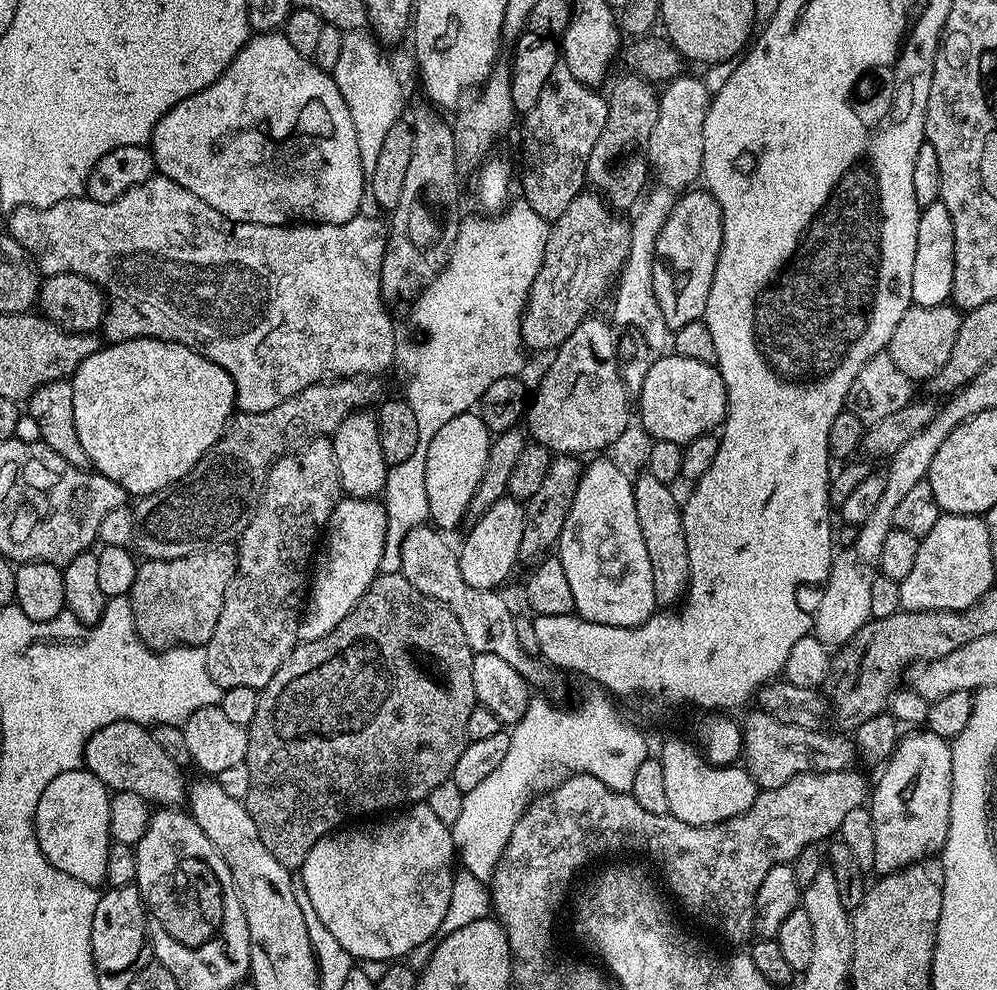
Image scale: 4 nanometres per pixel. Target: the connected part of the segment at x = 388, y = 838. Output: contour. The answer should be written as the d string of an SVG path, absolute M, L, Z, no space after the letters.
M425 802L405 807L393 816L396 816L393 820L381 824L364 824L361 828L344 826L323 836L306 854L304 865L298 870L299 883L310 896L318 918L342 949L357 961L396 962L407 957L416 946L435 937L451 904L452 860L454 864L458 856L451 827L444 825Z

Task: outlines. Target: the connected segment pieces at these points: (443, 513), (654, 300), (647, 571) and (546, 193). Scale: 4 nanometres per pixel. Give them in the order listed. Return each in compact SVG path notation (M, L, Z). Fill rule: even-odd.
M475 411L464 412L458 418L450 418L434 438L426 454L426 474L428 475L428 514L433 525L441 529L456 528L465 518L474 490L486 470L486 458L490 433Z
M649 187L643 193L638 207L631 213L633 216L630 216L632 225L630 254L620 268L620 275L614 284L616 301L612 304L612 316L610 315L611 323L621 333L624 331L628 335L628 344L621 343L618 352L622 357L619 361L620 377L624 379L624 385L632 394L639 393L642 382L646 382L646 373L650 370L650 366L654 366L658 358L669 355L674 335L673 328L666 326L666 317L658 307L658 298L654 294L654 282L652 281L652 264L656 261L658 234L666 218L672 213L674 192L671 188L655 187Z
M596 458L592 465L585 467L576 484L574 502L570 502L570 514L566 514L564 529L558 541L558 555L562 570L566 570L566 579L570 582L570 591L574 594L575 615L602 626L622 626L637 628L657 611L654 592L653 571L650 568L646 542L642 538L642 529L638 526L638 510L634 510L632 493L633 477L627 476L614 466L609 458ZM608 598L616 600L616 614L608 606Z
M557 62L554 70L550 70L550 78L546 78L546 86L542 86L542 94L538 94L538 102L523 117L524 137L520 140L520 156L524 159L522 199L549 222L557 220L585 187L590 150L594 150L594 142L598 142L598 134L602 134L602 126L606 126L608 113L607 99L596 92L599 91L595 87L578 82L566 65Z

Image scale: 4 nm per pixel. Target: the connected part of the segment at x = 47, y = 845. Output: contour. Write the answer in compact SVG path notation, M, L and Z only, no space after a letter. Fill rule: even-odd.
M81 766L58 774L42 798L38 798L36 811L36 837L42 854L62 874L78 878L97 886L106 881L106 858L112 835L110 834L110 789L93 772Z

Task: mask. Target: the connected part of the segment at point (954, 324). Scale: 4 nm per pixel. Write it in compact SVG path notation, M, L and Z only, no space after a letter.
M951 303L938 306L918 306L913 304L898 318L894 334L890 334L887 354L894 358L894 366L914 382L927 382L950 358L956 345L962 316Z

